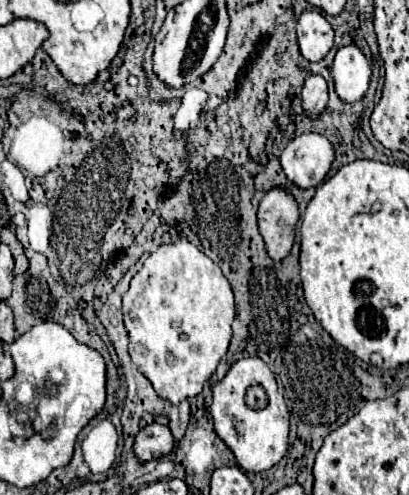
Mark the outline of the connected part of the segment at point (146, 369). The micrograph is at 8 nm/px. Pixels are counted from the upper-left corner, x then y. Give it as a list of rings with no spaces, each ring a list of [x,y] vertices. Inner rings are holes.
[[[176,240],[152,252],[142,270],[132,278],[124,302],[124,324],[130,336],[130,356],[138,370],[152,382],[156,394],[172,404],[194,398],[202,392],[204,382],[216,372],[220,358],[228,352],[232,322],[236,314],[234,294],[222,270],[188,240]]]

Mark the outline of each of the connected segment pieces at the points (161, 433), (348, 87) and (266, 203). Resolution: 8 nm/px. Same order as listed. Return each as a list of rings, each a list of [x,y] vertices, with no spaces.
[[[148,424],[142,428],[134,440],[134,454],[140,462],[156,460],[170,454],[174,448],[174,440],[170,428],[162,424]]]
[[[354,44],[338,48],[332,64],[332,76],[336,84],[336,94],[344,102],[356,102],[364,96],[370,84],[370,64],[362,50]]]
[[[272,188],[260,200],[258,226],[272,260],[278,262],[290,254],[298,218],[298,202],[284,188]]]

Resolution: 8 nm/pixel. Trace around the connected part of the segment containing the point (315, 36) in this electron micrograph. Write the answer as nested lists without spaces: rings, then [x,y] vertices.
[[[304,10],[296,26],[298,46],[306,60],[322,60],[334,44],[334,30],[330,22],[318,10]]]

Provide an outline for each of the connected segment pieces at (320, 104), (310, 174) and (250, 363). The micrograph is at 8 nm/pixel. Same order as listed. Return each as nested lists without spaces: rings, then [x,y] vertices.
[[[310,74],[302,88],[302,106],[310,116],[318,116],[328,102],[328,86],[320,74]]]
[[[318,132],[300,134],[282,150],[280,164],[286,176],[300,188],[318,186],[334,162],[334,146]]]
[[[260,358],[236,360],[230,366],[230,370],[226,372],[226,376],[216,386],[212,386],[212,396],[214,396],[214,400],[210,406],[210,414],[214,420],[216,434],[232,450],[240,468],[244,468],[246,472],[264,472],[264,470],[270,470],[274,464],[278,464],[284,458],[284,454],[288,450],[290,412],[284,402],[284,396],[278,392],[276,378],[274,378],[272,370]]]

